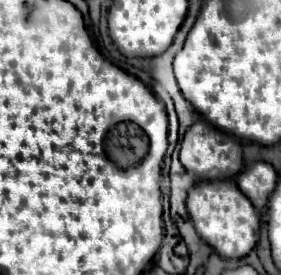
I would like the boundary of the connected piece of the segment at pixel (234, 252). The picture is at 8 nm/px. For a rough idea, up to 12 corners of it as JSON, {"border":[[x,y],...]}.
{"border":[[232,180],[198,182],[188,216],[222,258],[258,242],[258,214]]}

